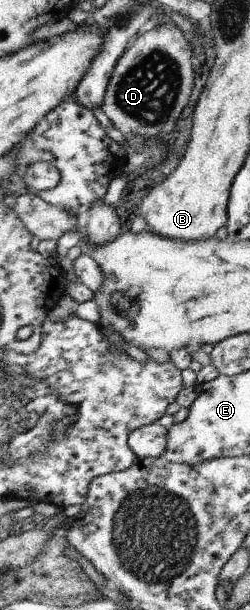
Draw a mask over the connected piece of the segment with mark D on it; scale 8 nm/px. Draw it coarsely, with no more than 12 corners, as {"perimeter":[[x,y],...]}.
{"perimeter":[[160,22],[120,55],[100,108],[167,137],[193,87],[192,40]]}

